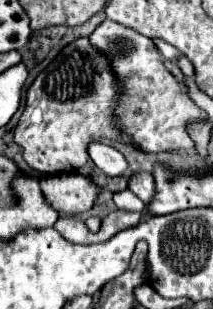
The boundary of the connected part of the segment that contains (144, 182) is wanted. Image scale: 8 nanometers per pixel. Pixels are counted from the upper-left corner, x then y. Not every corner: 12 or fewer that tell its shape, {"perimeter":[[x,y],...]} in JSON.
{"perimeter":[[133,173],[127,189],[143,203],[153,197],[153,175]]}

